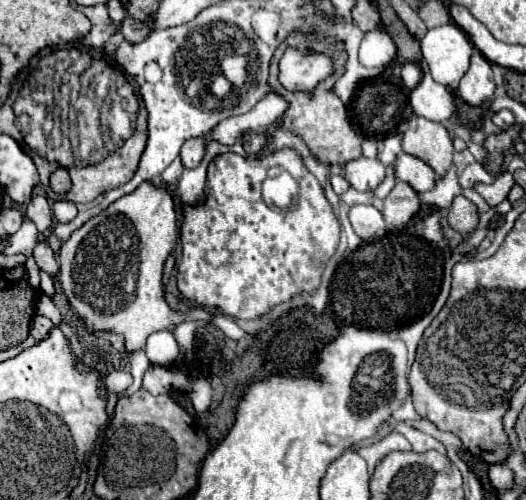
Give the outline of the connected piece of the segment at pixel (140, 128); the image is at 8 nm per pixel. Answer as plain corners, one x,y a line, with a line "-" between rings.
139,103
139,111
137,111
137,127
133,131
133,135
123,143
123,147
119,147
115,153
111,153
103,163
97,165
87,165
87,167
71,167
71,181
73,181
73,189
69,193
65,193
63,197
57,199
69,199
73,203
89,203
93,201
99,193
105,193
109,189
115,189
123,183
127,183
133,173
137,171
137,163
141,159
141,153
145,149
145,139
147,139
147,111
145,105

